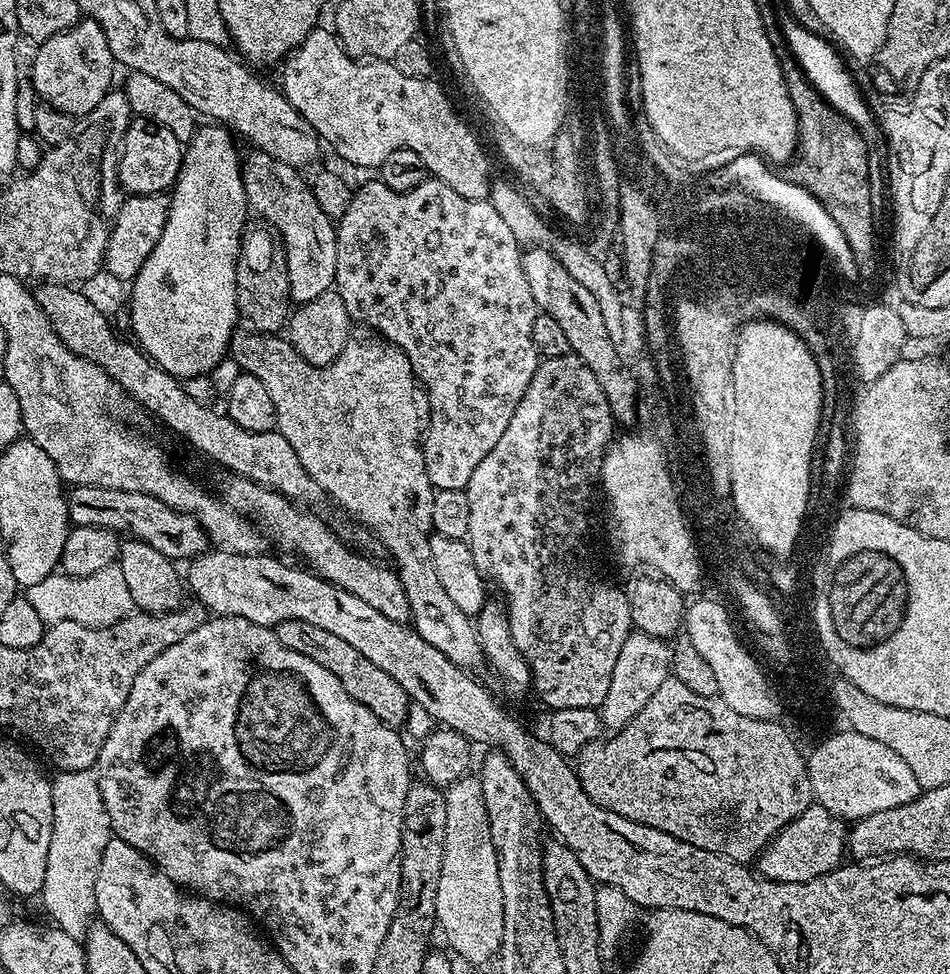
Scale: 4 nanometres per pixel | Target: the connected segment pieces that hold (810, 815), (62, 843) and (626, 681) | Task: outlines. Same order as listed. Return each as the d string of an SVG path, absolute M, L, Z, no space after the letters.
M821 804L798 814L782 831L770 841L758 857L759 875L774 882L810 882L810 878L822 878L840 867L846 856L848 828Z
M57 771L51 777L52 797L54 798L54 822L50 838L50 854L46 854L46 878L42 889L44 908L55 927L61 928L70 938L83 941L88 929L97 915L94 898L94 882L98 878L98 866L102 862L102 850L106 850L106 842L113 839L110 818L106 814L106 806L102 802L102 790L98 790L95 771L62 772Z
M633 630L622 642L618 662L614 662L614 674L610 674L610 690L598 709L601 725L608 730L625 728L636 717L638 710L658 694L658 686L670 679L672 650L665 641L645 632Z

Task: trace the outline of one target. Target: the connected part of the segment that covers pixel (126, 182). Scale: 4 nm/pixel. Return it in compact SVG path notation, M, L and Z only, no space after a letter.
M133 119L128 129L124 131L124 143L118 152L118 183L125 193L134 196L155 196L164 194L175 184L180 173L180 164L184 161L184 148L166 126L158 126L149 120Z

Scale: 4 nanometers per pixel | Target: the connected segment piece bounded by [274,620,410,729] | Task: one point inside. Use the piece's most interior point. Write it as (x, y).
(373, 688)

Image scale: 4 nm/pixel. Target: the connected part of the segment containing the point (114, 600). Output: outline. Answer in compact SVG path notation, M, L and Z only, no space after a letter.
M119 563L106 566L89 576L47 576L42 578L42 582L26 589L26 597L45 625L78 622L91 628L109 628L119 620L131 616L134 611L130 589L126 586L126 578L122 578Z

